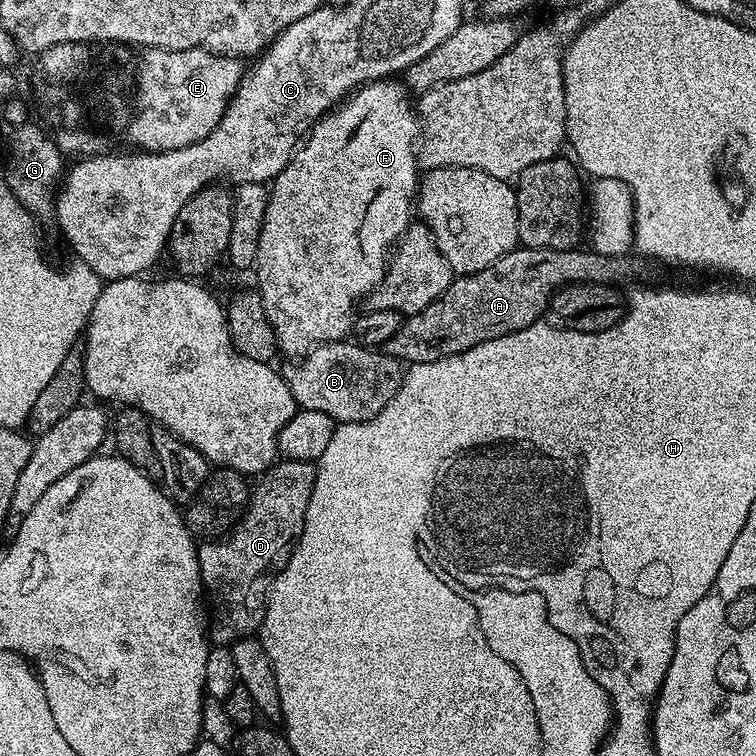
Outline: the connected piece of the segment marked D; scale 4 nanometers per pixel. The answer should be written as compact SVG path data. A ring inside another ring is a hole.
M281 459L263 473L261 480L264 481L257 488L255 485L248 508L235 527L223 538L212 543L201 543L198 548L200 577L211 600L210 640L213 645L231 646L244 636L259 633L260 625L264 623L264 605L268 599L268 589L292 557L296 541L304 529L306 506L310 506L310 494L316 481L316 464L306 460Z

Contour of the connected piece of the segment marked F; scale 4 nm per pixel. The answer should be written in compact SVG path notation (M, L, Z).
M385 78L372 81L357 89L351 96L336 105L328 115L324 116L312 127L306 139L296 149L291 162L271 181L268 194L268 206L265 220L261 228L261 238L258 244L254 274L260 293L260 305L276 336L276 346L281 353L292 356L288 358L303 358L313 352L319 344L333 344L335 340L343 340L353 331L354 321L358 315L356 303L363 301L369 292L379 286L388 267L390 253L395 249L399 239L407 231L414 220L414 201L418 196L418 141L422 136L422 124L418 119L417 109L410 102L409 89L397 79Z

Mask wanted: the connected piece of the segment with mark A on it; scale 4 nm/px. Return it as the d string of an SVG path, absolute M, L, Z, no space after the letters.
M517 246L498 262L469 276L456 276L445 292L426 310L416 312L401 323L398 334L383 344L383 351L405 365L434 362L443 356L462 354L490 338L514 334L535 324L549 311L557 291L569 284L615 285L632 272L630 259L603 256L591 250L571 248L526 248Z

